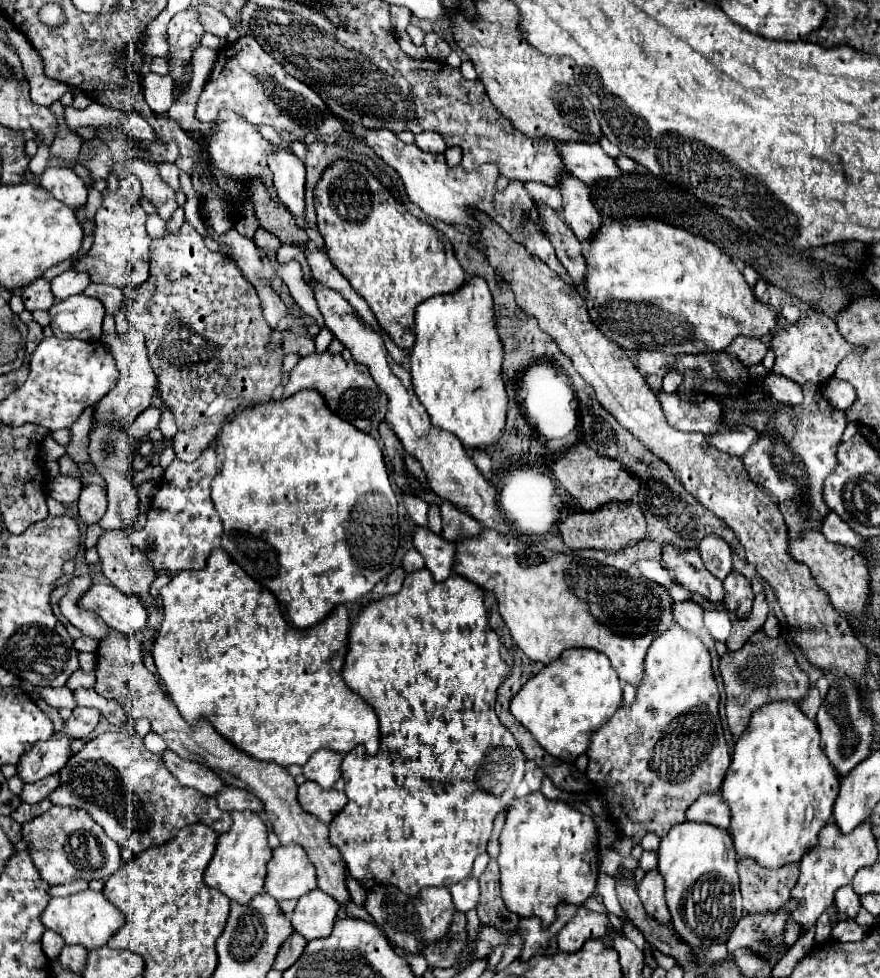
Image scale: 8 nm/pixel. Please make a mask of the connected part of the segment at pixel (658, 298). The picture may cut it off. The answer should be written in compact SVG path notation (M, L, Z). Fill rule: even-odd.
M627 218L627 220L619 220L619 222L617 220L605 220L601 230L597 232L593 242L585 250L585 262L587 262L585 298L587 298L589 316L595 322L595 326L609 340L617 342L625 350L639 350L641 348L641 350L653 350L653 352L663 352L663 354L711 354L711 352L725 352L737 336L763 338L763 336L771 334L771 330L775 330L777 322L779 322L779 312L773 306L763 304L763 302L759 302L755 298L755 294L753 294L751 286L747 284L747 280L743 278L741 270L737 268L737 264L727 254L723 254L713 242L705 242L703 238L693 236L687 230L681 230L681 228L665 224L665 222L655 222L655 220L649 220L649 218Z

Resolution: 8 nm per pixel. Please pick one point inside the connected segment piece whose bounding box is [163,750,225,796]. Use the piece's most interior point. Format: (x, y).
(192, 774)

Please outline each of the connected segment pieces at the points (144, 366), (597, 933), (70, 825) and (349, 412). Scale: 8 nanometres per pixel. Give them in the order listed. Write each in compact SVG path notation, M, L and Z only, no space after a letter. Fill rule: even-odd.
M133 328L127 334L105 332L101 336L101 342L115 356L121 376L119 376L117 386L97 402L95 422L99 422L99 418L109 418L111 414L119 414L119 422L123 422L123 426L131 426L139 418L139 414L151 404L151 396L155 392L155 386L157 386L157 376L155 376L155 372L147 360L147 348L145 348L143 334L133 330Z
M579 906L575 918L559 932L557 946L559 946L561 952L573 954L573 952L577 952L585 944L585 940L589 940L593 936L601 938L607 946L611 946L607 942L607 938L603 938L607 926L611 926L611 922L609 922L609 918L605 914L591 912L585 906Z
M51 806L45 814L23 824L23 840L31 852L35 868L51 886L75 880L109 878L121 864L121 848L103 832L103 828L81 808Z
M315 352L297 362L297 366L291 370L289 382L285 384L285 396L291 396L299 390L313 388L323 394L327 400L327 406L339 414L343 420L351 422L363 432L375 432L379 424L385 420L387 414L387 394L375 384L371 372L367 370L365 364L359 364L355 360L345 360L341 354L331 354L331 352Z

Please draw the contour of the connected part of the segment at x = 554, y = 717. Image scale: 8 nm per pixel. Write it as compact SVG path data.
M569 648L569 650L563 650L555 662L541 668L533 678L529 678L523 684L523 688L513 696L509 710L515 716L515 720L521 722L549 754L565 762L575 762L577 756L585 754L591 732L603 726L603 722L607 722L619 706L621 706L621 682L609 658L597 650Z

